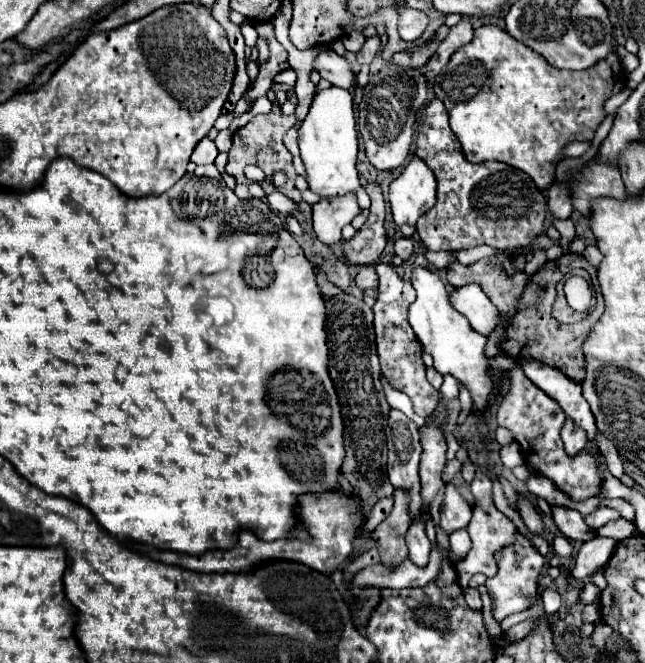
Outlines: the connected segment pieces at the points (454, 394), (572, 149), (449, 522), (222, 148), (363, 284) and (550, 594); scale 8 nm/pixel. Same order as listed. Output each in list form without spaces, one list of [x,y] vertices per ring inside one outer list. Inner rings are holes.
[[[444,376],[444,384],[442,384],[442,388],[440,388],[440,394],[442,394],[444,398],[452,400],[452,398],[458,398],[458,390],[460,390],[460,386],[456,384],[456,380],[454,380],[452,376]]]
[[[570,142],[564,150],[562,150],[562,160],[564,158],[580,158],[590,150],[590,142]]]
[[[454,484],[446,486],[446,496],[440,506],[440,528],[450,536],[452,532],[466,528],[472,518],[472,506],[456,492]]]
[[[229,129],[222,130],[214,140],[219,152],[229,152],[232,147],[233,132]]]
[[[362,266],[360,272],[356,274],[354,278],[354,284],[360,288],[360,290],[368,290],[368,288],[376,288],[378,284],[378,276],[376,276],[376,270],[372,266]]]
[[[544,590],[542,592],[542,602],[544,602],[544,612],[546,616],[552,616],[560,608],[560,596],[556,590]]]

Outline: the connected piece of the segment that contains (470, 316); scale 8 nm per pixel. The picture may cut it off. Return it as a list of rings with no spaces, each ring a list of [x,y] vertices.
[[[460,286],[460,288],[452,290],[450,292],[450,304],[462,316],[466,316],[468,324],[476,332],[488,336],[496,328],[498,310],[488,300],[488,296],[484,296],[484,292],[482,292],[480,286]]]

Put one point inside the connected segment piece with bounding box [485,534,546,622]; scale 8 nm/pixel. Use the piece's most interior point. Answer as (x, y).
(514, 587)

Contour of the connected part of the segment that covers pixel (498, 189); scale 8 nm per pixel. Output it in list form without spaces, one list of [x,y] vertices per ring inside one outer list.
[[[434,98],[418,124],[416,152],[434,172],[438,182],[436,206],[420,216],[418,236],[428,250],[466,250],[474,246],[492,246],[502,250],[526,248],[544,230],[546,198],[522,170],[502,162],[472,164],[464,158],[462,146],[448,126],[444,104]]]

